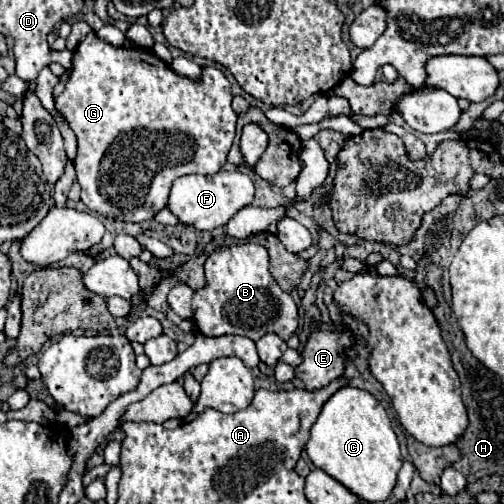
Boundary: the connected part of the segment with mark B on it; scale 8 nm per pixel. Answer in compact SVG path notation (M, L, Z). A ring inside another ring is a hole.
M239 244L215 248L205 260L207 284L193 294L193 312L197 312L197 328L203 336L243 334L259 340L267 332L275 332L287 340L299 324L293 298L275 284L269 272L269 254L261 244Z

